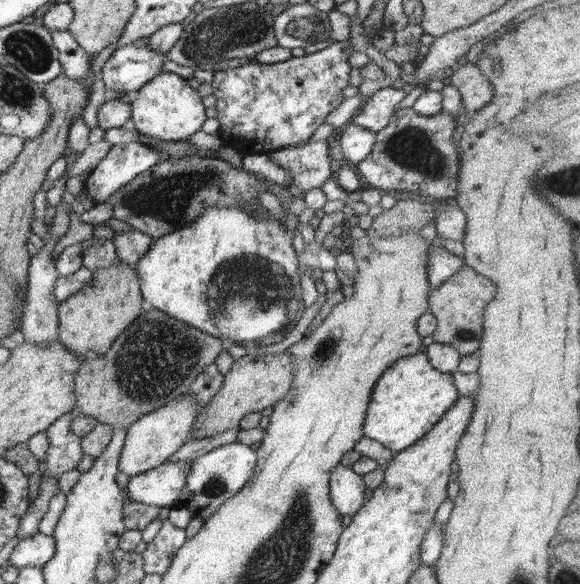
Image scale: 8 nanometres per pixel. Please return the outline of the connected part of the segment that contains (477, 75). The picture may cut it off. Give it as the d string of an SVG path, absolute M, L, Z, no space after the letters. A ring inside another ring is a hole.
M462 63L450 71L450 83L460 91L462 105L469 113L488 105L494 97L494 90L488 78L474 63Z

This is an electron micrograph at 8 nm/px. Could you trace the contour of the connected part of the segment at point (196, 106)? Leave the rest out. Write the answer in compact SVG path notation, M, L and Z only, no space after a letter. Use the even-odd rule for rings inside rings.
M162 71L150 82L143 84L133 93L130 106L136 131L156 140L187 140L191 134L201 130L204 121L208 119L204 113L206 106L203 97L190 87L187 79L172 72Z

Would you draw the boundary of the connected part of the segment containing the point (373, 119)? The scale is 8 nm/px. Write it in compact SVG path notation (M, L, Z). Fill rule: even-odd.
M393 86L377 90L364 101L360 111L351 122L372 132L382 130L390 122L396 104L400 104L407 93L408 88L396 89Z

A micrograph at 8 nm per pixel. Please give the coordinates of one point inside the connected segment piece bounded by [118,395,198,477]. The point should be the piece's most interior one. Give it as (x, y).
(154, 438)

